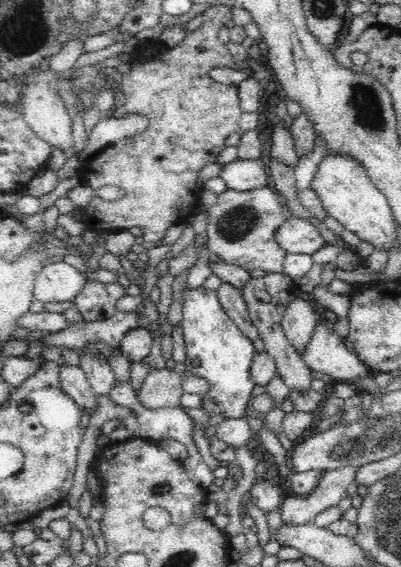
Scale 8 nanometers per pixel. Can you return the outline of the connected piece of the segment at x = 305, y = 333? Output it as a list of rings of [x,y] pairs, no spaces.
[[[298,295],[284,311],[281,325],[288,342],[296,349],[297,354],[304,356],[304,347],[311,341],[317,321],[314,306],[304,295]]]

